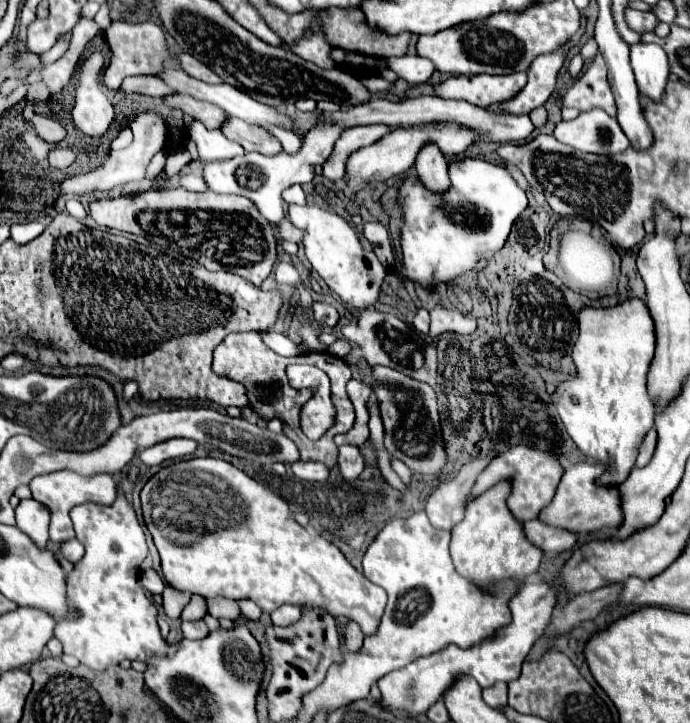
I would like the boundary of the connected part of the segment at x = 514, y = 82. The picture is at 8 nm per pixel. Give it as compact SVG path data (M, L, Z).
M527 73L511 75L479 75L479 77L449 77L437 89L439 97L465 99L473 105L487 107L495 101L507 101L527 83Z

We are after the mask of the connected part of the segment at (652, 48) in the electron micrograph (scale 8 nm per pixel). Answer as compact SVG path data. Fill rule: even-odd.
M635 43L631 45L631 67L639 91L651 99L661 99L669 75L665 51L659 45Z

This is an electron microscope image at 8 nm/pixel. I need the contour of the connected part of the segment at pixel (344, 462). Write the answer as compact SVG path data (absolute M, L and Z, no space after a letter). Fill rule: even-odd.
M341 445L339 447L339 469L345 479L357 479L365 469L365 457L359 447Z

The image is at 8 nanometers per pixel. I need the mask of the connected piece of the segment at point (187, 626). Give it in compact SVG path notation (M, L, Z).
M201 619L199 621L183 621L181 623L181 629L183 629L183 635L187 639L203 639L209 633L207 625Z

